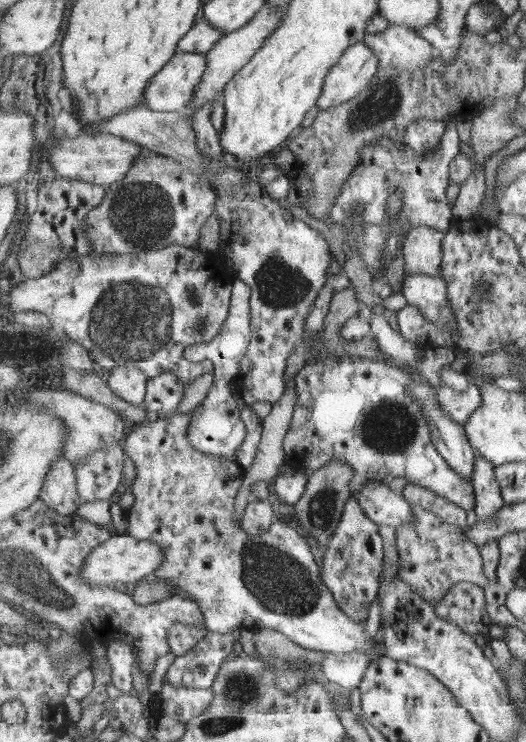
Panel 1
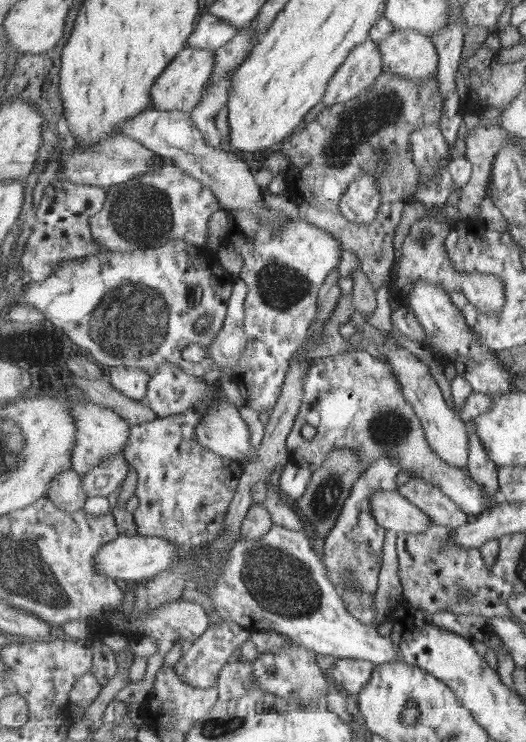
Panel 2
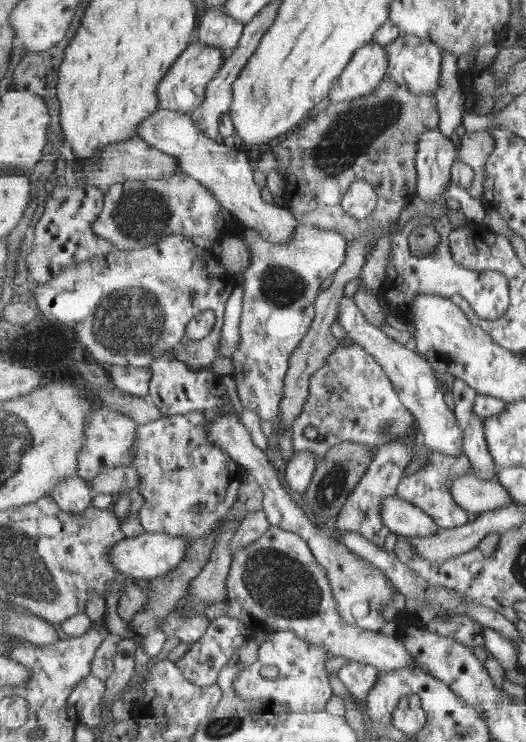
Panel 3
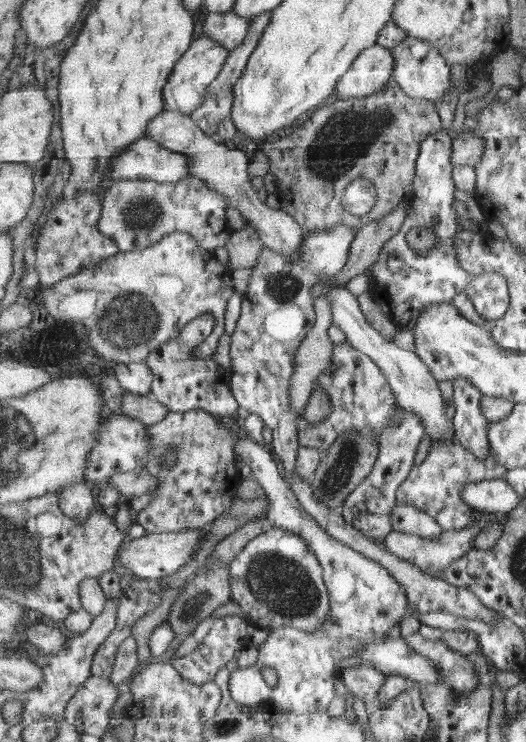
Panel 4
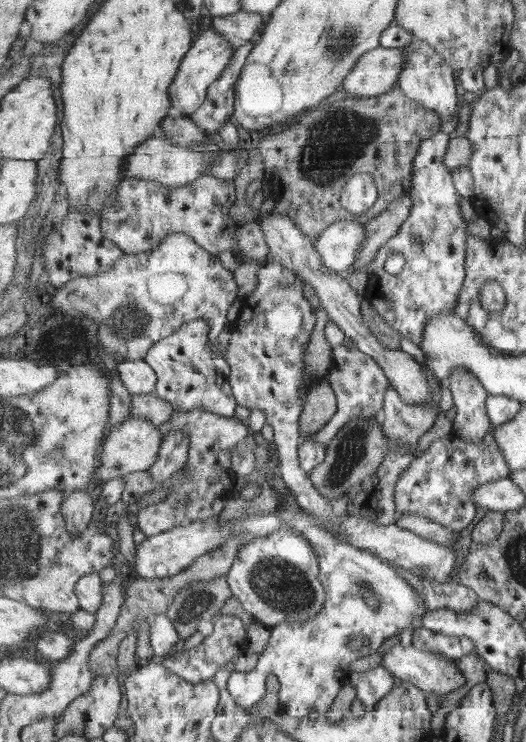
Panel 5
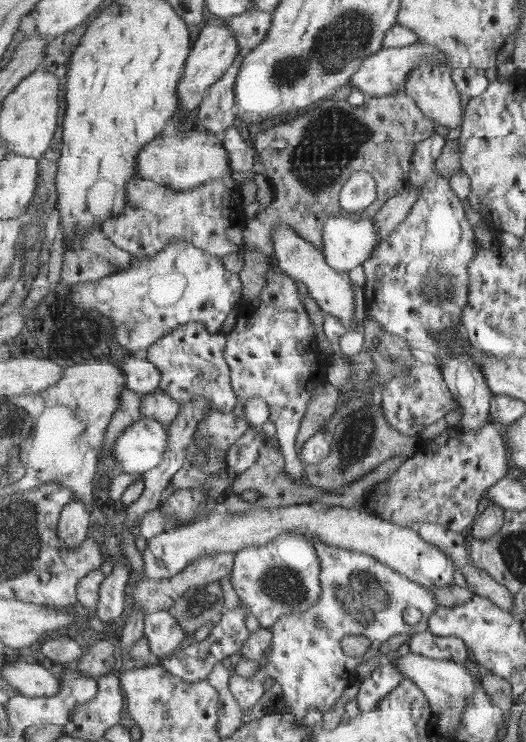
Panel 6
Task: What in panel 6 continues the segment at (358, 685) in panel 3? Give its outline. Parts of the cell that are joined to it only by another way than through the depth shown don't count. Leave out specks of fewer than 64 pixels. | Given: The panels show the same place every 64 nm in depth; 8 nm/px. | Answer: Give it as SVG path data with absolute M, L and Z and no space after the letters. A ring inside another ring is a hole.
M392 662L382 663L370 676L360 678L355 697L359 712L366 714L376 710L381 700L399 687L403 679L403 672Z

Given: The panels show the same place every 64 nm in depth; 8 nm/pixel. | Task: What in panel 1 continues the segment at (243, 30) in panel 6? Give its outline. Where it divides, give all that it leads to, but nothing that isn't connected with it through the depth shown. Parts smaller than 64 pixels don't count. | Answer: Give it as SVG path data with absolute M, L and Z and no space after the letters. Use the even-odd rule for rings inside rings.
M197 20L187 35L179 40L177 53L193 52L193 54L208 53L221 39L225 38L225 30L221 32L219 28L211 26L207 20Z

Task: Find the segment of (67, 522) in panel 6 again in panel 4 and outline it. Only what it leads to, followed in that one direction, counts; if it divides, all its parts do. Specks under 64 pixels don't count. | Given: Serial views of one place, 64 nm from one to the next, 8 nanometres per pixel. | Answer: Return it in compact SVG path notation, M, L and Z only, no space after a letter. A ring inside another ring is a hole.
M85 480L59 490L58 494L62 511L77 521L85 522L95 510L95 496L91 494L91 487L87 488Z

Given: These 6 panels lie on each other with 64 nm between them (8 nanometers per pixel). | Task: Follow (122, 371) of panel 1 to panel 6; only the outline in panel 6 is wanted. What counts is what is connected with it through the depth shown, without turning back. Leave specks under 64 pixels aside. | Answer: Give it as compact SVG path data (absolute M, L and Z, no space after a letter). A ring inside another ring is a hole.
M129 358L123 370L127 374L127 389L141 396L155 393L160 389L163 378L161 370L148 359Z

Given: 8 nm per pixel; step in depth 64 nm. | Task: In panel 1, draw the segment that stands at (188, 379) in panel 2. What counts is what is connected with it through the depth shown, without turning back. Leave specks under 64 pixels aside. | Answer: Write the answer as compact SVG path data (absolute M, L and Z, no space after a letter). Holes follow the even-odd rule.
M165 372L148 380L145 406L155 417L169 416L177 412L189 386L179 383L178 379L177 374Z

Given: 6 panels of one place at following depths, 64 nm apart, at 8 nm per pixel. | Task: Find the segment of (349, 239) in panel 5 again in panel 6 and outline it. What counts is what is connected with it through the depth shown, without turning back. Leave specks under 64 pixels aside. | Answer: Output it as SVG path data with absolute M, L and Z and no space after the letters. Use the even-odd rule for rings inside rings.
M329 216L322 236L327 264L342 274L369 260L373 248L379 244L375 217L351 220L345 216Z

